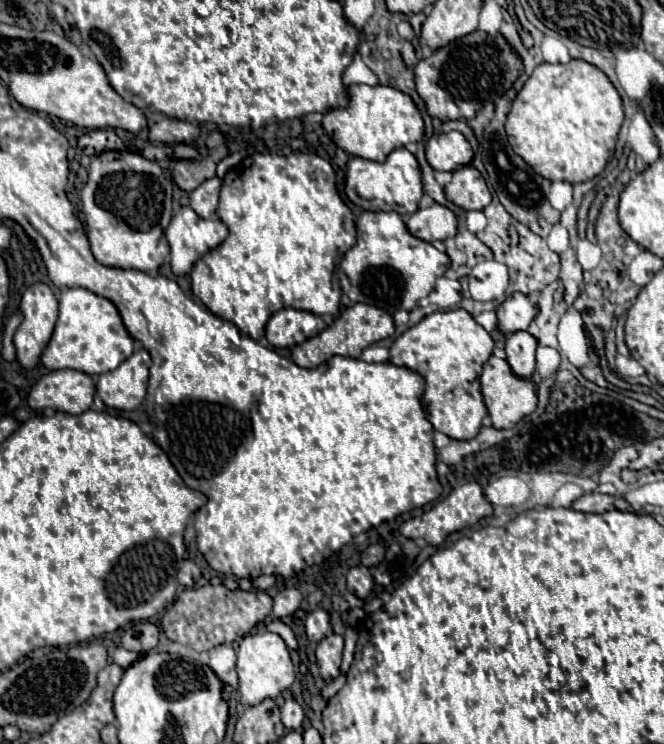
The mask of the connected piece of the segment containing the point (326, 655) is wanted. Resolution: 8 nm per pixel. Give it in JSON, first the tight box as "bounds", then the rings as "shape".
{"bounds":[317,634,343,682],"shape":[[[329,634],[317,644],[317,664],[321,668],[321,676],[325,682],[335,680],[341,672],[341,656],[343,656],[343,638],[339,634]]]}

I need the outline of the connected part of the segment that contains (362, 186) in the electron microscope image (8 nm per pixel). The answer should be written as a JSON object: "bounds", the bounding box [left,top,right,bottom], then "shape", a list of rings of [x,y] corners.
{"bounds":[345,148,423,214],"shape":[[[397,148],[389,154],[385,162],[373,162],[365,158],[351,158],[347,162],[347,182],[345,182],[347,198],[361,206],[363,210],[389,210],[403,208],[407,214],[413,214],[419,208],[423,196],[423,180],[417,158],[407,148]]]}

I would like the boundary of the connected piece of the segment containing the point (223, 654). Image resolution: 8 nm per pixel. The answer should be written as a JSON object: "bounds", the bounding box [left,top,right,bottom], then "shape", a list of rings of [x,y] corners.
{"bounds":[209,644,237,696],"shape":[[[219,644],[219,646],[209,650],[209,666],[225,682],[225,696],[229,696],[237,686],[235,662],[237,662],[237,654],[235,654],[233,646]]]}

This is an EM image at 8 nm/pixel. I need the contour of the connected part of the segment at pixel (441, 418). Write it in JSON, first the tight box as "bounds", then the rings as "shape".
{"bounds":[391,308,491,440],"shape":[[[461,308],[433,312],[425,316],[391,346],[391,362],[419,372],[427,382],[423,396],[427,420],[433,424],[435,430],[455,440],[471,440],[479,434],[483,426],[487,406],[481,394],[481,384],[473,386],[473,382],[481,376],[483,364],[489,360],[491,354],[491,334],[483,326],[479,326],[469,312]]]}

